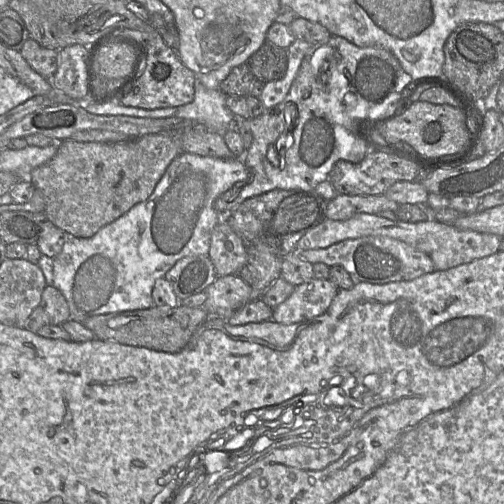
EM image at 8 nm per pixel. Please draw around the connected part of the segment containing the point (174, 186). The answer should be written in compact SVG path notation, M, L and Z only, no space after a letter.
M182 153L168 166L151 196L133 206L128 212L102 227L89 238L68 234L61 252L53 257L53 286L60 290L70 310L70 318L82 323L96 316L154 306L152 290L155 281L181 259L208 256L213 230L223 219L214 207L219 196L249 176L241 158L229 160Z

